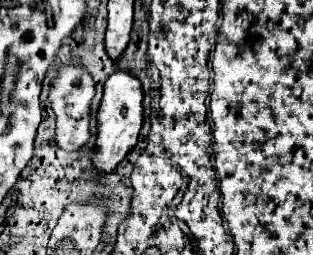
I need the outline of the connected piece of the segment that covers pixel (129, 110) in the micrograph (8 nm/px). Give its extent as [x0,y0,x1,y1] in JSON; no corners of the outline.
[91,71,143,173]

